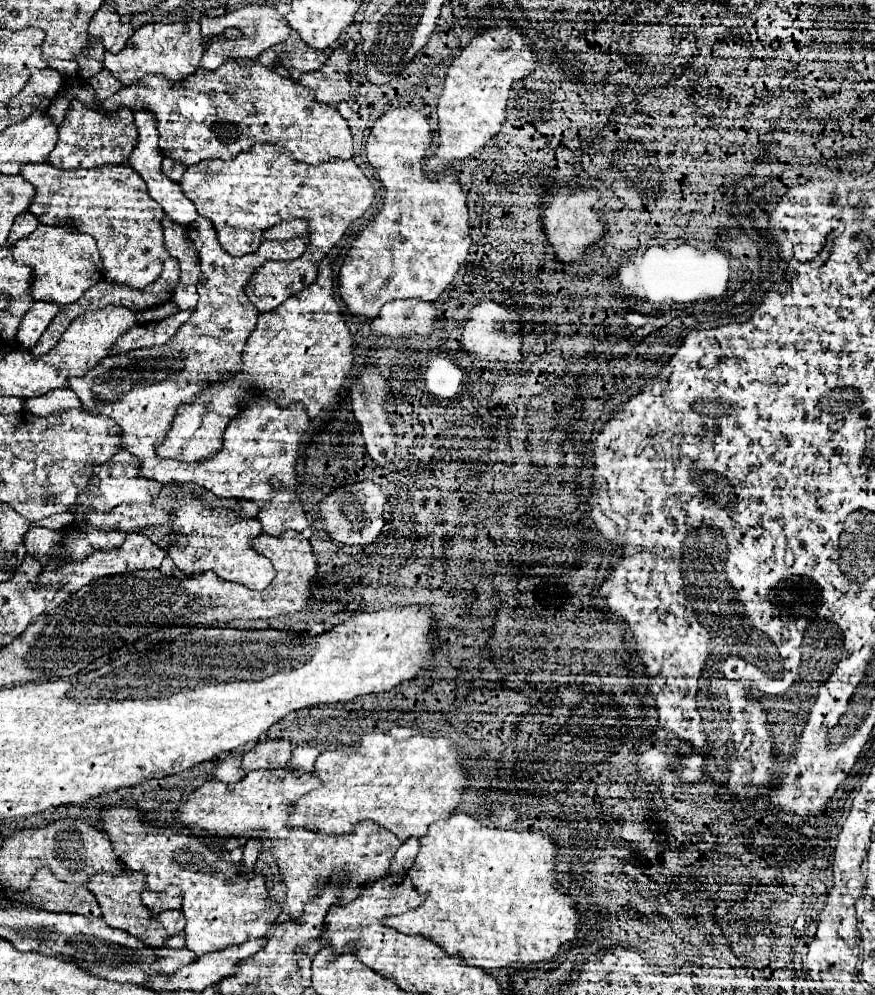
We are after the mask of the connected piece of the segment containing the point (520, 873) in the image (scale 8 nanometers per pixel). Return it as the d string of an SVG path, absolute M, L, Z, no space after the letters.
M459 812L447 820L431 824L429 832L419 842L419 854L415 864L407 870L407 876L411 878L415 890L419 894L427 894L427 898L421 906L411 910L411 914L383 918L385 926L403 934L423 934L441 946L449 956L461 956L463 964L481 970L511 968L521 962L549 962L565 942L577 936L577 904L557 882L559 846L547 832L487 828L471 816Z

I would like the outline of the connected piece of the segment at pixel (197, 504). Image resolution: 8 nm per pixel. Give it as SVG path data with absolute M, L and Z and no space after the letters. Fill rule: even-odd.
M167 484L159 496L155 496L155 504L159 504L165 510L173 512L173 520L169 524L163 524L159 528L147 528L145 536L149 536L153 542L165 540L169 544L167 552L173 560L175 568L193 574L193 572L205 572L213 570L219 578L231 580L237 584L243 584L251 590L263 590L271 584L275 578L273 564L263 556L257 554L251 548L251 540L261 534L261 524L257 518L253 520L239 520L235 512L229 512L227 508L215 508L213 504L207 504L205 500L191 500L185 506L177 506L177 502L183 498L177 484ZM169 532L181 532L189 538L187 546L173 546L169 540Z

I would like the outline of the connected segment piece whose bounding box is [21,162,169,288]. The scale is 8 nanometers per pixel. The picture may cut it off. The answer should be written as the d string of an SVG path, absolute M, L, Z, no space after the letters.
M47 162L23 164L21 176L35 186L35 196L29 206L29 212L33 212L33 216L37 216L41 224L71 226L95 238L105 266L107 282L119 282L131 288L145 288L159 278L163 270L163 260L169 258L169 252L163 246L163 228L161 228L163 210L149 196L143 178L129 164L105 164L91 170L59 170Z

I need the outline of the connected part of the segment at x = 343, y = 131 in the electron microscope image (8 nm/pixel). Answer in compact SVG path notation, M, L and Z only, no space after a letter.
M227 60L215 72L197 70L183 80L183 86L173 86L165 76L151 74L121 88L101 104L103 112L113 112L119 106L153 112L159 118L157 128L163 154L185 166L207 158L231 160L255 144L279 146L279 152L287 152L303 164L353 158L347 120L335 108L317 102L311 88L279 76L259 62L247 66Z

